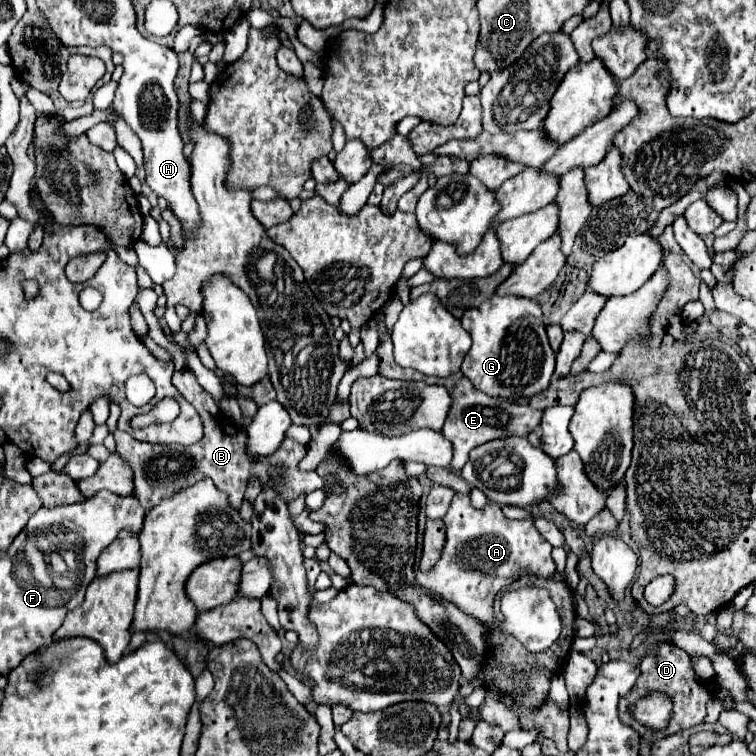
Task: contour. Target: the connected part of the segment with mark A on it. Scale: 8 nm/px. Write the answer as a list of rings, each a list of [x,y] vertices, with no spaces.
[[[456,493],[444,517],[444,525],[448,539],[440,563],[436,563],[430,573],[416,571],[416,579],[422,587],[456,603],[486,627],[498,627],[502,631],[500,623],[494,621],[492,601],[504,587],[512,585],[522,571],[542,579],[556,573],[556,563],[550,555],[552,545],[534,527],[532,517],[520,521],[506,519],[498,503],[490,503],[486,509],[478,511],[470,505],[468,495]]]

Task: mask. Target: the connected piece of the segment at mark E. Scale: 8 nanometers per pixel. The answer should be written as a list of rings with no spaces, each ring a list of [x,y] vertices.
[[[460,371],[450,375],[450,377],[436,379],[434,383],[444,385],[448,389],[448,393],[452,395],[452,405],[450,405],[446,423],[442,427],[442,435],[454,447],[454,457],[452,457],[450,467],[456,473],[464,467],[464,463],[468,461],[468,453],[474,447],[478,447],[482,443],[488,443],[492,439],[510,437],[510,435],[526,437],[542,421],[542,411],[536,411],[528,405],[516,405],[516,403],[510,403],[510,401],[504,401],[504,399],[492,399],[492,397],[484,395],[482,391],[476,391],[476,387],[472,387],[472,383],[468,383],[468,379],[464,379],[464,375]]]

